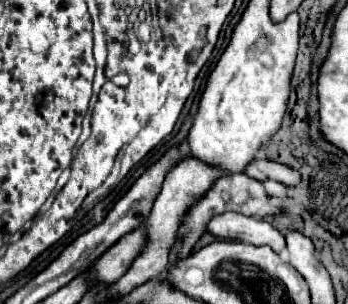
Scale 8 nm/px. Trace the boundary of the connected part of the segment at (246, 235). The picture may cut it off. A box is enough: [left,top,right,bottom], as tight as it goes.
[207,212,285,254]

